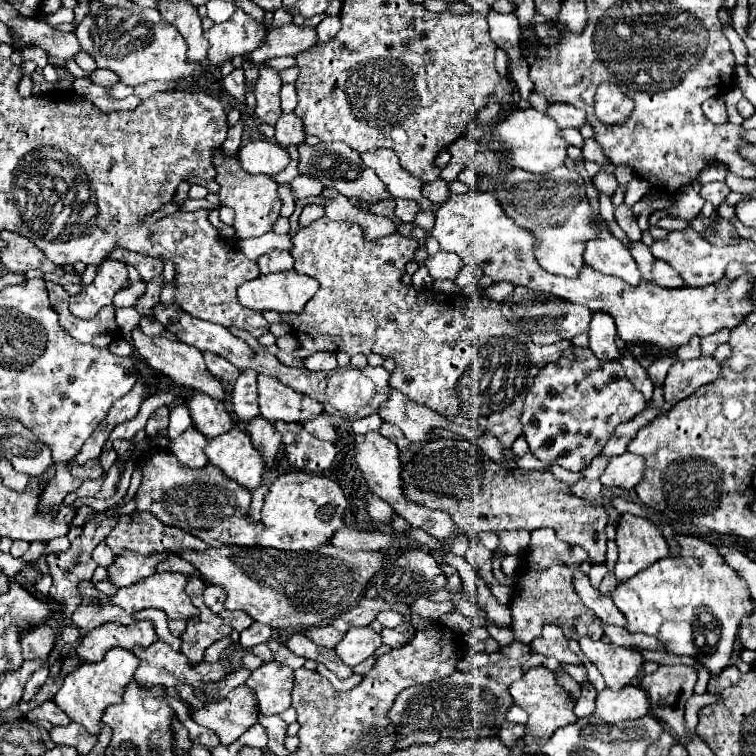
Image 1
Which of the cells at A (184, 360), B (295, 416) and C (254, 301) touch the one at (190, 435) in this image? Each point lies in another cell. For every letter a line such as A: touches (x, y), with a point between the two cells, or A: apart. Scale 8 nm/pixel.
A: apart
B: apart
C: apart

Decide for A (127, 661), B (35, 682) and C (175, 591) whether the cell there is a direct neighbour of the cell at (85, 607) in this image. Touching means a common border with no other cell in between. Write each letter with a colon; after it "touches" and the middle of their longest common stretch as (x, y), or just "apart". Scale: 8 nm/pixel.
A: apart
B: apart
C: touches (120, 607)

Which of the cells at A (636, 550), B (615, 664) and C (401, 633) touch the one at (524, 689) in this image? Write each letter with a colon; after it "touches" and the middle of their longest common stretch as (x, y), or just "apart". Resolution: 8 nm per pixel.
A: apart
B: apart
C: apart

